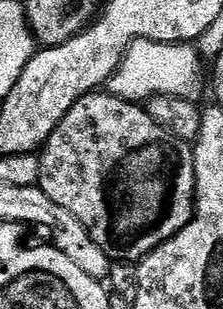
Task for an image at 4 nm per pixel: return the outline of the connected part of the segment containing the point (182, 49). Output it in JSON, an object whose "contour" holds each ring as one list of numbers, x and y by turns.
{"contour":[[138,39,126,51,122,64,114,70,108,84,109,94,131,101,148,101,154,95,171,95,195,101,202,95,203,56,188,43,157,43]]}

